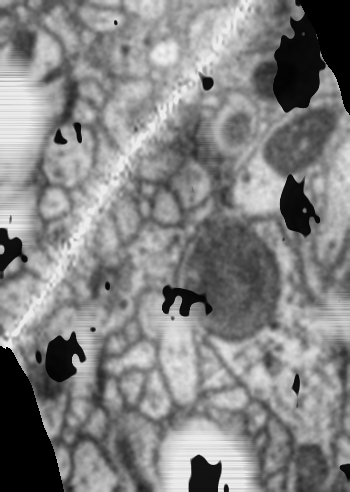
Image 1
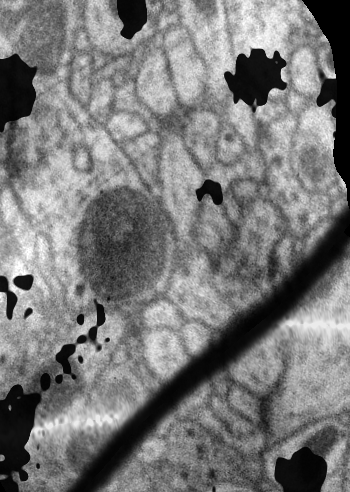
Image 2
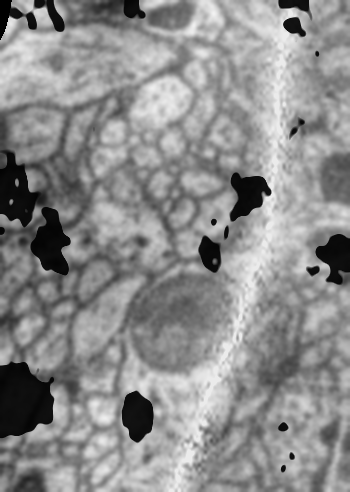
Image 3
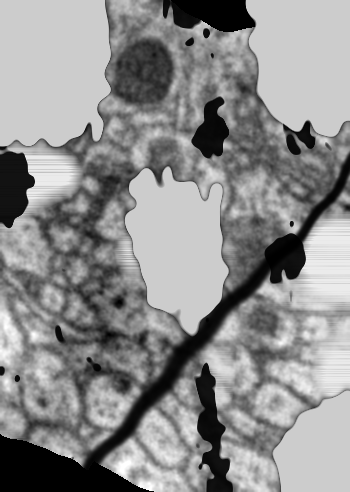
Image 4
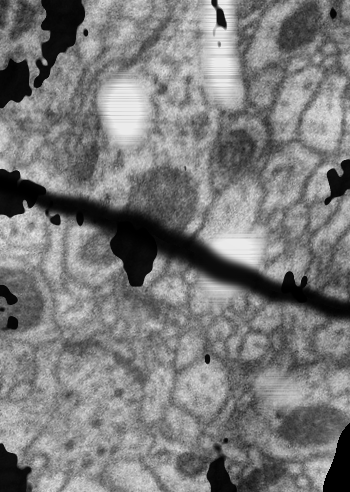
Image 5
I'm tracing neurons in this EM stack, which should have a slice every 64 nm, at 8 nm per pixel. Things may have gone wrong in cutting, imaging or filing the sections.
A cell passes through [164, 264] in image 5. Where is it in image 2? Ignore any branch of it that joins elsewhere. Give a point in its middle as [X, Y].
[164, 355]

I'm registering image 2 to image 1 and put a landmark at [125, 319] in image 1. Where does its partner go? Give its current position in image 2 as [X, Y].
[233, 219]

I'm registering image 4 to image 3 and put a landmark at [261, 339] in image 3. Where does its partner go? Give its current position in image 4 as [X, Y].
[298, 181]

